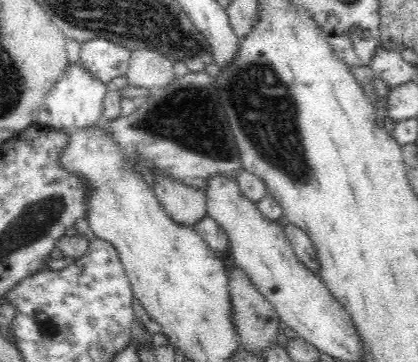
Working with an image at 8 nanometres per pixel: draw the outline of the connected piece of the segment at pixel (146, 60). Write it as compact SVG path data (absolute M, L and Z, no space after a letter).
M154 50L131 51L126 77L132 86L146 88L151 92L168 86L174 79L173 64L168 57Z

